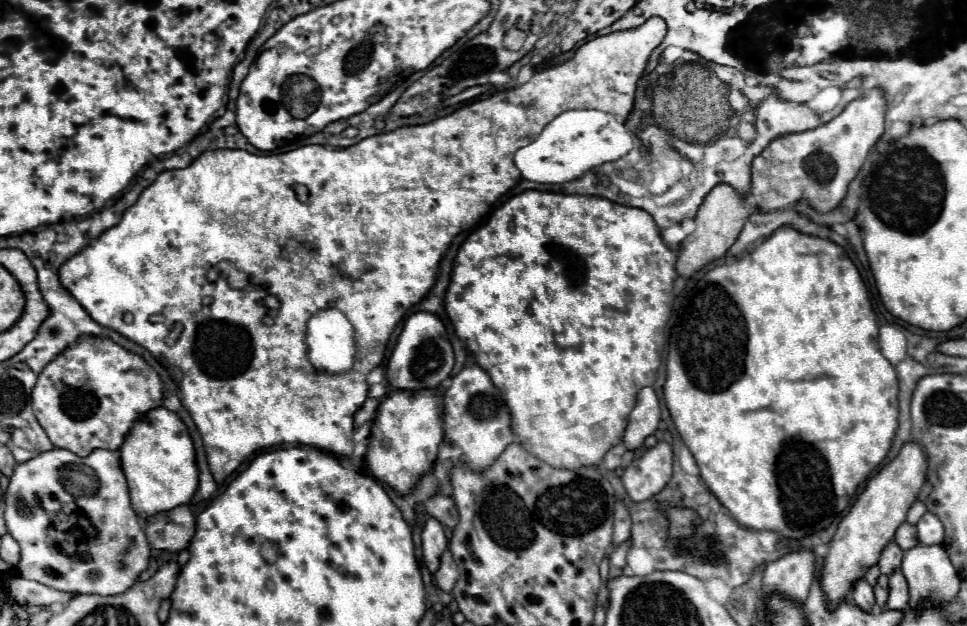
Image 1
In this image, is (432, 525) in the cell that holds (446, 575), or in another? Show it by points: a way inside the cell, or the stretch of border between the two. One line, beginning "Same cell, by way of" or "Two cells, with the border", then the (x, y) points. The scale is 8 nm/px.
Two cells, with the border (433, 573), (436, 573), (436, 570), (438, 570), (439, 568), (440, 556), (442, 556), (442, 554), (447, 549), (449, 549)

